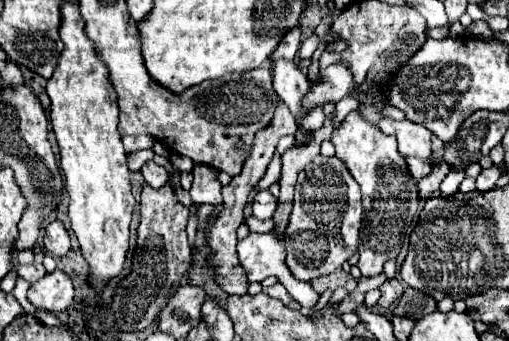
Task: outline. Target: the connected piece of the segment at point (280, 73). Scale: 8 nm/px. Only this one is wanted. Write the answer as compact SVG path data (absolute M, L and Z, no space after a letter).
M278 60L274 66L274 72L272 72L272 82L274 82L276 94L290 108L290 112L294 114L296 120L302 120L304 116L308 116L310 110L304 108L302 102L308 96L310 82L308 82L306 74L294 62Z

